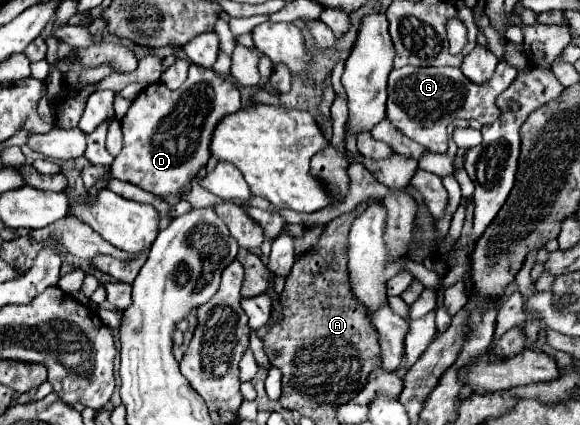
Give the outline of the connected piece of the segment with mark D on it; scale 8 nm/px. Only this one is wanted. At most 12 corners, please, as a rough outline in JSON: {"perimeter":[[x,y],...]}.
{"perimeter":[[190,65],[122,119],[116,179],[182,195],[210,159],[234,83]]}

